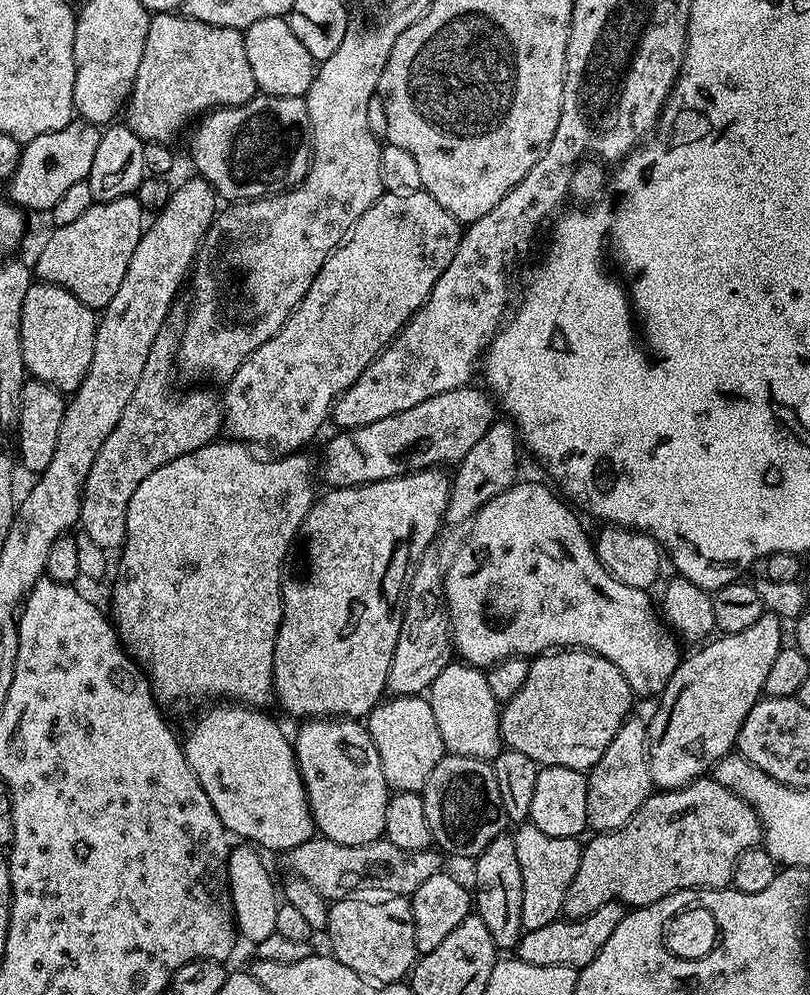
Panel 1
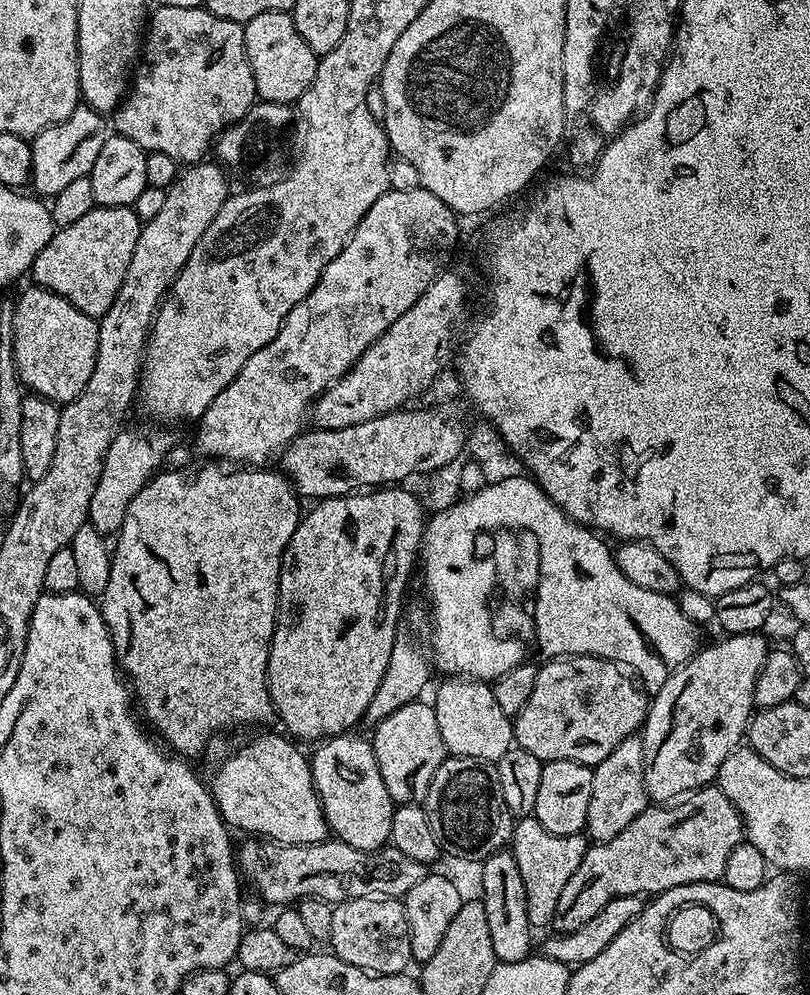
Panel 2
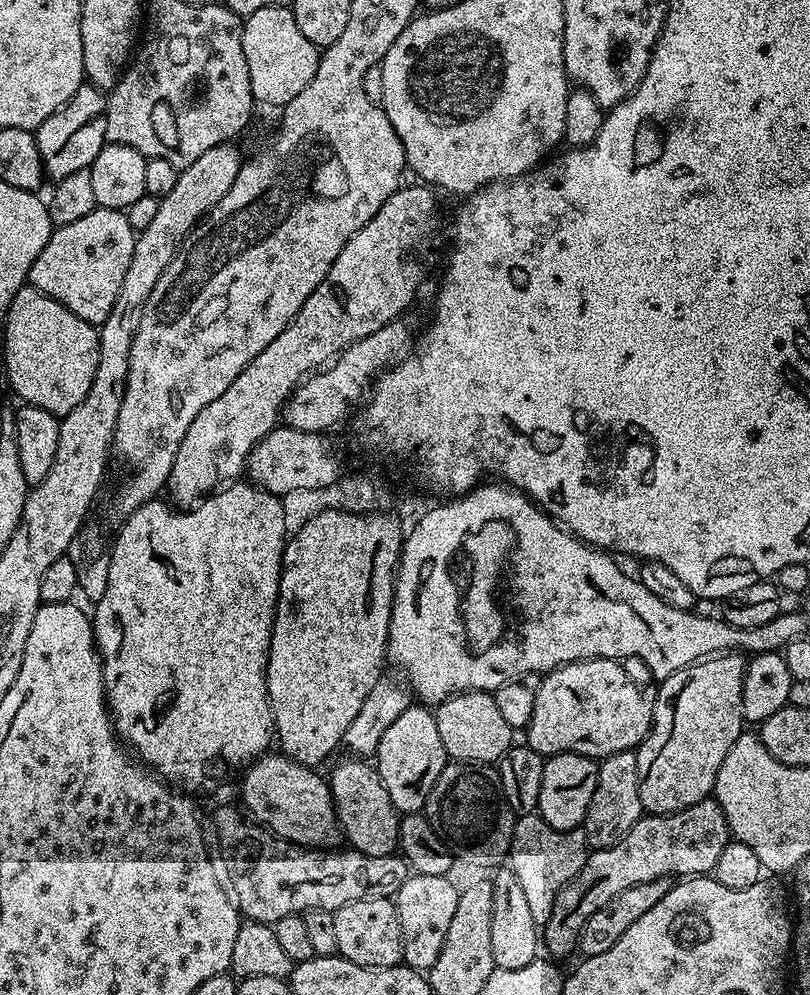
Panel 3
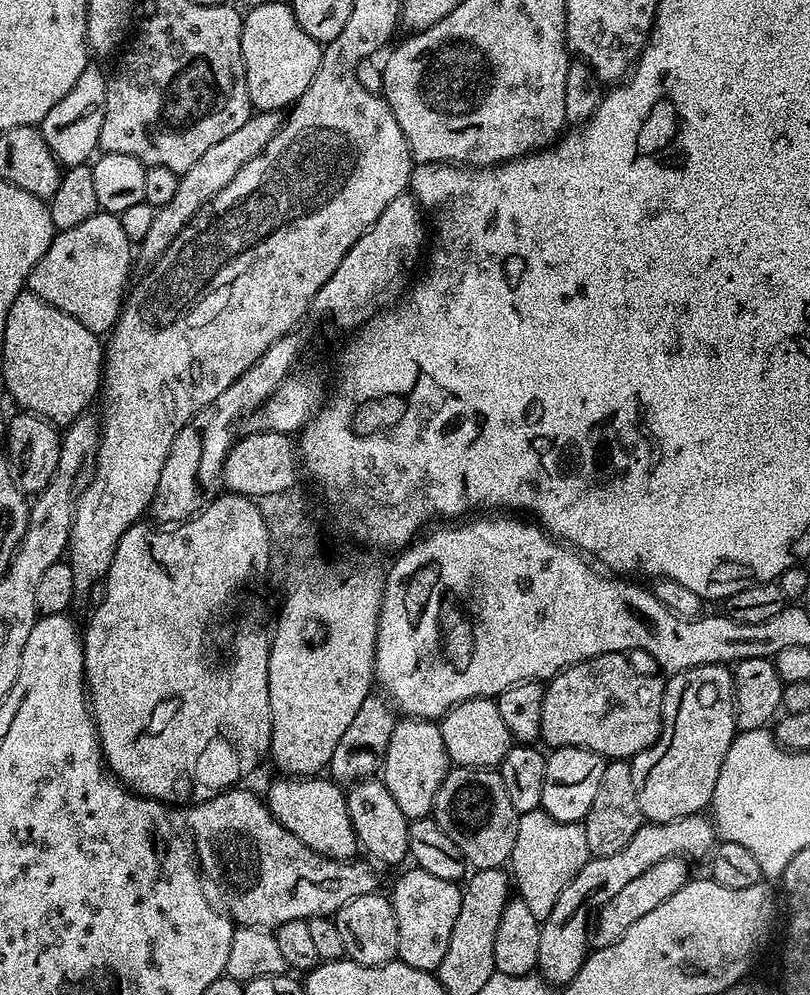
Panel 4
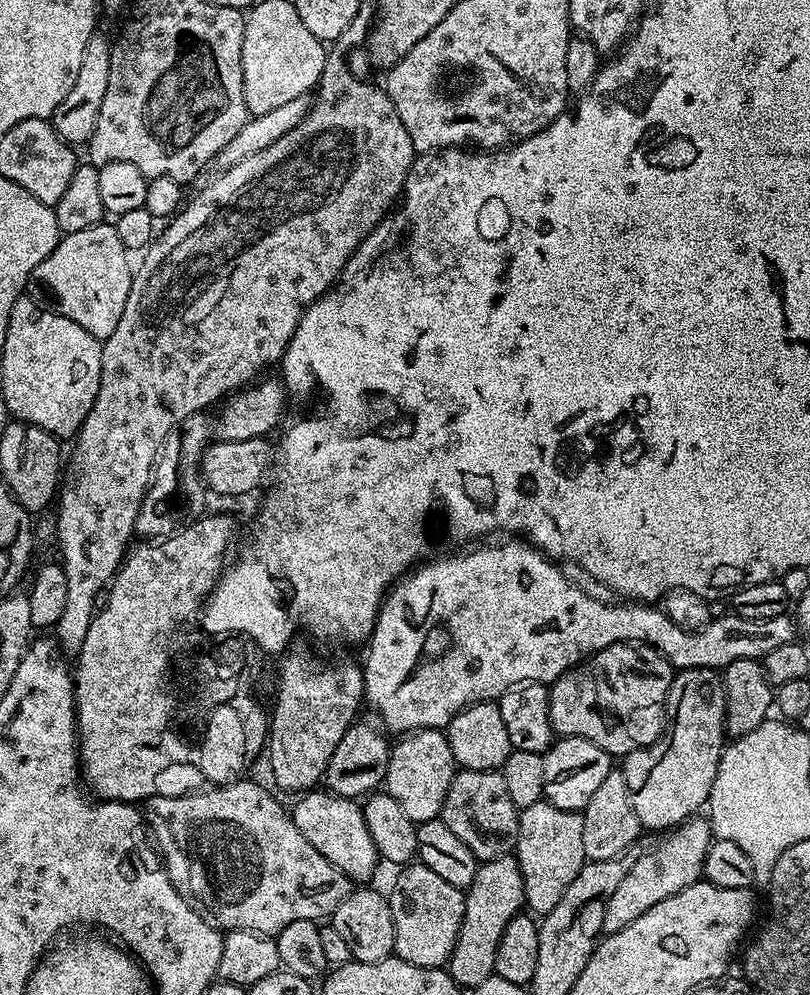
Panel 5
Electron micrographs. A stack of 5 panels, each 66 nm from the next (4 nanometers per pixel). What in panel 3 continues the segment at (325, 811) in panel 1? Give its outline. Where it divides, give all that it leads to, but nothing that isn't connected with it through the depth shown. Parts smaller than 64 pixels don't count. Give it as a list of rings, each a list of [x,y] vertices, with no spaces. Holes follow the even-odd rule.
[[[347,759],[338,761],[332,768],[332,776],[327,777],[343,839],[367,856],[393,855],[400,847],[400,816],[390,802],[390,794],[386,794],[382,778],[367,759]]]

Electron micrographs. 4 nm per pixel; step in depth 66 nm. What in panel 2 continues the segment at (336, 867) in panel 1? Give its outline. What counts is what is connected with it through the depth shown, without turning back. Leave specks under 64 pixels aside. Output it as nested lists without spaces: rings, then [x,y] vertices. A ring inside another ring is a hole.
[[[248,838],[244,845],[239,845],[234,860],[238,865],[238,872],[245,881],[253,880],[259,899],[265,905],[288,906],[293,902],[306,899],[326,900],[339,902],[342,900],[353,900],[363,896],[374,896],[377,898],[403,898],[422,878],[426,875],[426,865],[422,862],[414,862],[402,850],[385,846],[375,854],[369,854],[362,850],[354,850],[354,846],[346,846],[341,840],[329,838],[320,844],[277,844],[267,838]]]

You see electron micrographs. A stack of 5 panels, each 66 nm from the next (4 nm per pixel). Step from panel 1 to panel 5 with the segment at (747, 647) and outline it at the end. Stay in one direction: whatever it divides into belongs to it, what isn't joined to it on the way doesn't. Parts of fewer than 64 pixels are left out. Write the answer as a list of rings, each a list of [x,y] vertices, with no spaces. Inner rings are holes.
[[[682,668],[672,677],[672,685],[666,701],[666,723],[663,732],[648,748],[639,748],[623,757],[622,771],[641,829],[664,828],[671,830],[677,824],[695,817],[696,812],[708,803],[708,795],[714,786],[714,774],[718,774],[718,762],[724,752],[724,681],[715,668]]]

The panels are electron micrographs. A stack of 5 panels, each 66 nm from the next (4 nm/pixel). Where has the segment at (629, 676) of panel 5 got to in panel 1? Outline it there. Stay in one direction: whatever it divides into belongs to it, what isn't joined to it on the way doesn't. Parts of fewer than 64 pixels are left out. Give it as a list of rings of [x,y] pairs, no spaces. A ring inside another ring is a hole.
[[[553,650],[541,654],[530,663],[530,674],[522,682],[522,690],[514,694],[500,710],[500,739],[504,748],[526,754],[538,766],[562,766],[587,773],[602,758],[606,746],[614,742],[614,734],[624,725],[633,711],[634,693],[622,670],[596,652],[583,650]]]

